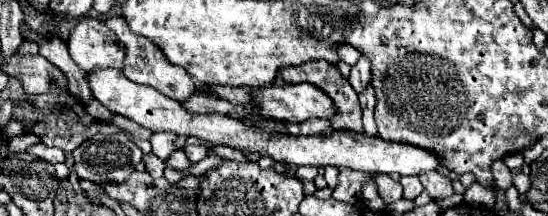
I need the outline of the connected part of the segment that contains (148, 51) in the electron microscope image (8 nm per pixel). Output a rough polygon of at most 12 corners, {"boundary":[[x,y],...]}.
{"boundary":[[122,17],[106,25],[126,45],[124,75],[184,101],[192,77],[160,47],[130,31]]}

